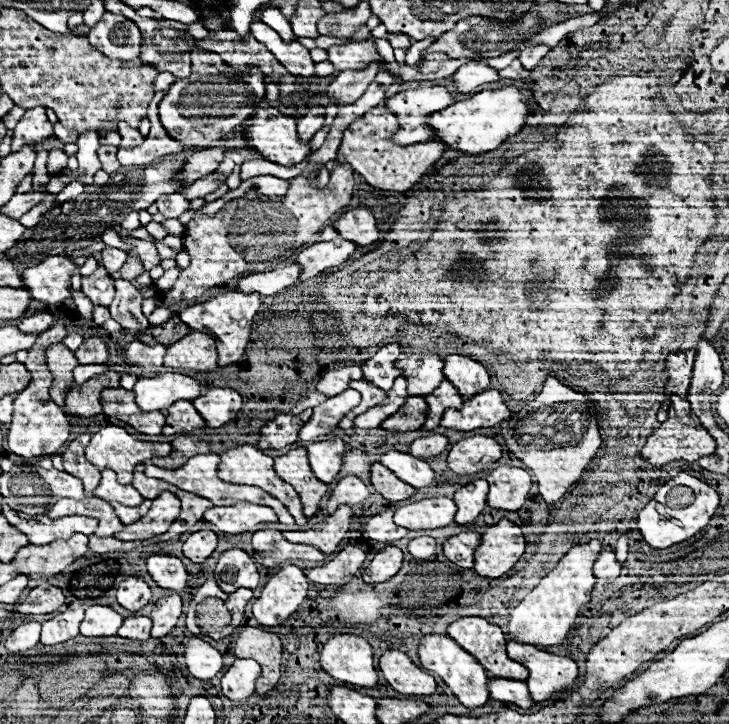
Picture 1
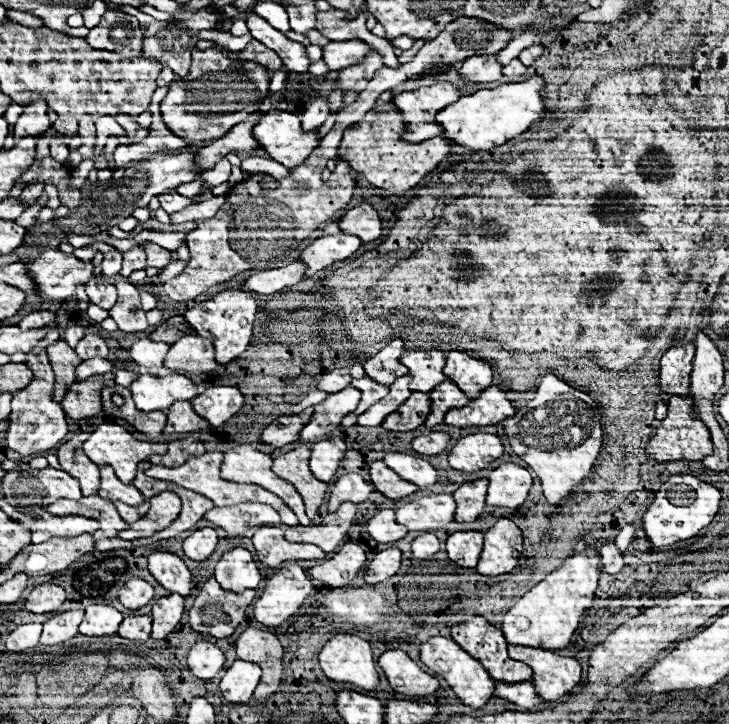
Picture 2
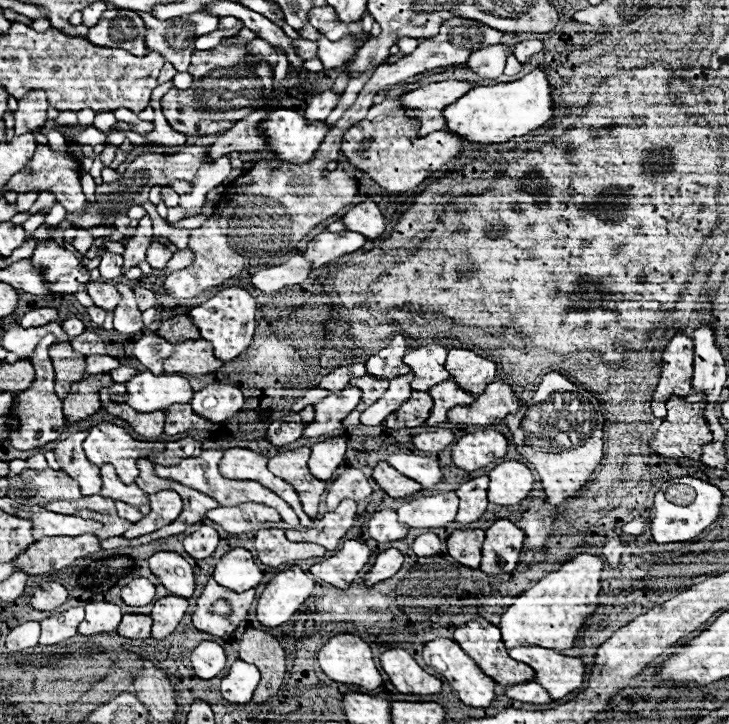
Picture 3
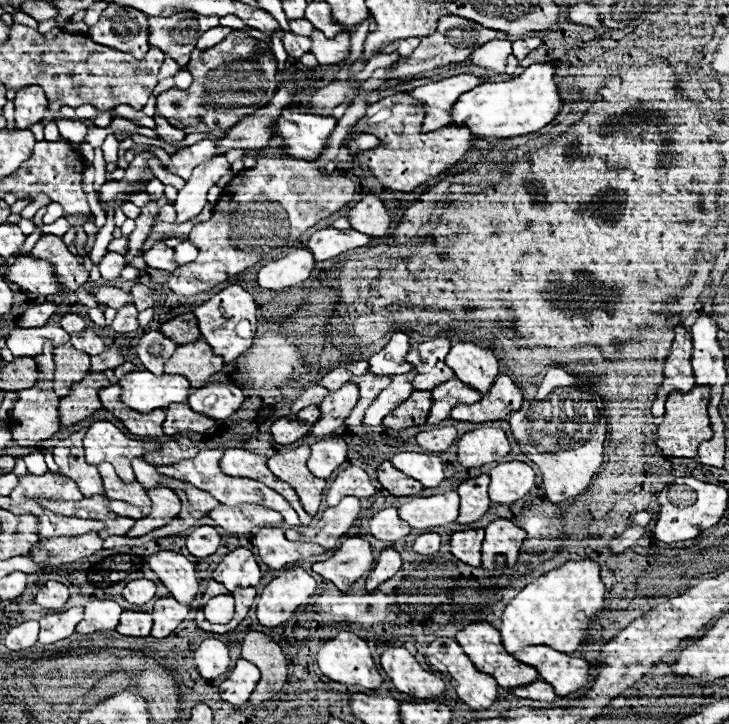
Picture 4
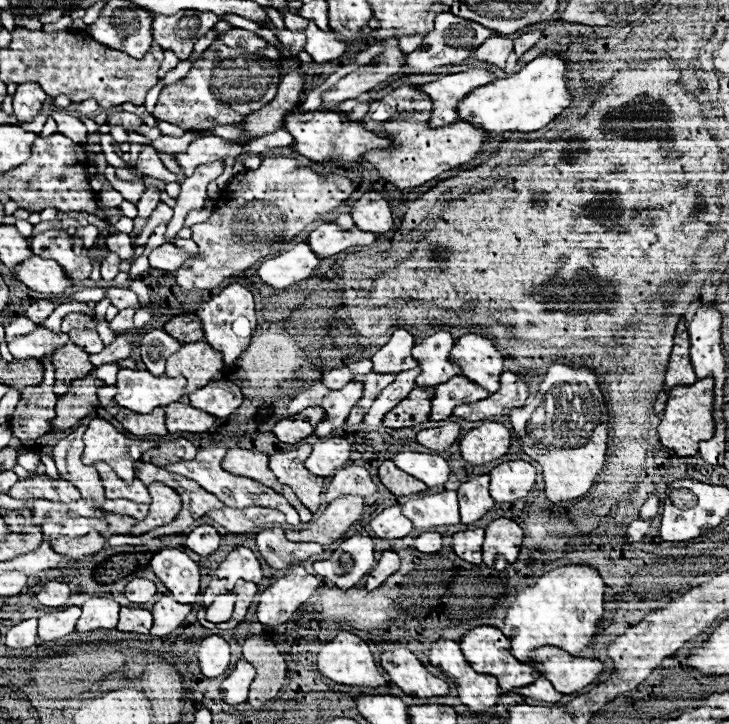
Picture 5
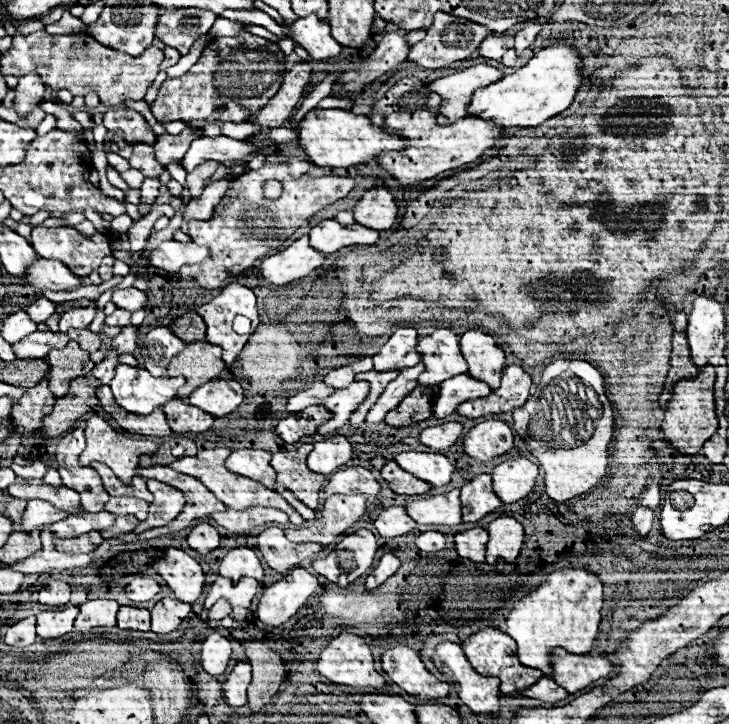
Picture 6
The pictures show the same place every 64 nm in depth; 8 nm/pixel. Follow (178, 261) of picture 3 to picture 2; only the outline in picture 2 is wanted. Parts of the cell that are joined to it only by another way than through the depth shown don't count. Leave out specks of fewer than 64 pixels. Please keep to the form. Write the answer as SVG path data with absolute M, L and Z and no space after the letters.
M174 260L174 262L170 262L164 270L162 270L162 274L160 274L160 278L158 278L158 282L160 284L164 284L164 282L168 282L170 278L174 278L178 272L182 272L182 266L184 266L184 262L180 262L180 260Z

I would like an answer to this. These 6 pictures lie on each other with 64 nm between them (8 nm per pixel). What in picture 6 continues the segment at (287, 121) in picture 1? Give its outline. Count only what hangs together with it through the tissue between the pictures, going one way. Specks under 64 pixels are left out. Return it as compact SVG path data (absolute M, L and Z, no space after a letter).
M312 110L308 112L296 126L298 130L298 144L300 150L308 154L308 158L322 168L350 168L356 164L366 164L372 162L378 152L388 152L388 150L402 150L408 140L386 134L382 128L374 126L368 116L354 116L348 110Z

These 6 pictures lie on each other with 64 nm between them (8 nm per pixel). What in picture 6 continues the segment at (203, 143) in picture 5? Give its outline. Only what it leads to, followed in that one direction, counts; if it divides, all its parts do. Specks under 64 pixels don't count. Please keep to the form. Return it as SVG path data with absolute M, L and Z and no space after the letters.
M202 136L190 144L190 150L180 160L180 164L186 168L186 172L192 172L198 164L204 164L208 160L234 162L234 160L242 160L252 152L254 148L250 146L248 140L234 140L228 136L216 136L216 138Z

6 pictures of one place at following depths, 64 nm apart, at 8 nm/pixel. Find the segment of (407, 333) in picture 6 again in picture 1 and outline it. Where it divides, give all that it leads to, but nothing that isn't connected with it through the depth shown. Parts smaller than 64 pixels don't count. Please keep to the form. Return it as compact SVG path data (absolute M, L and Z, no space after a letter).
M386 344L382 346L370 360L362 362L360 368L364 372L364 380L372 382L380 390L390 390L394 380L400 376L400 372L394 368L394 362L398 360L400 346L398 344Z

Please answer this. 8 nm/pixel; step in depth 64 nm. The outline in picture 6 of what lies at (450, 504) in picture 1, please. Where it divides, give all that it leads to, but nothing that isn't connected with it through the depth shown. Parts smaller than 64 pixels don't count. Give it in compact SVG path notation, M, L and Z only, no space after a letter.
M450 490L446 494L436 494L436 496L426 496L426 498L406 504L408 516L416 520L418 524L442 524L442 526L460 524L462 522L460 508L462 506L460 506L458 490Z

